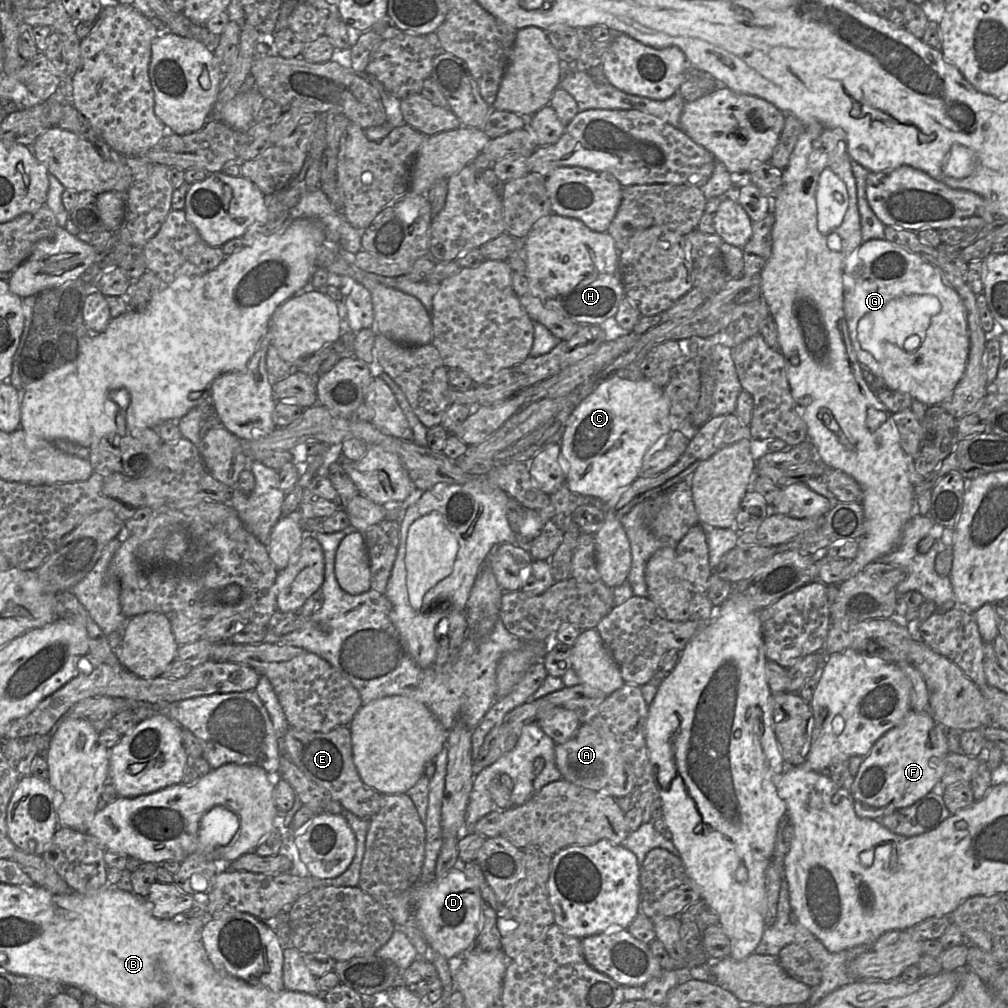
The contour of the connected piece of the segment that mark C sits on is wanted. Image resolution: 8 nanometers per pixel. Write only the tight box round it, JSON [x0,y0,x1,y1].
[560,374,673,503]

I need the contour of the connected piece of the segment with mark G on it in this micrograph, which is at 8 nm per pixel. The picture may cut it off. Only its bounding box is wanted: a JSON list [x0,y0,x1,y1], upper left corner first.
[844,239,970,407]

